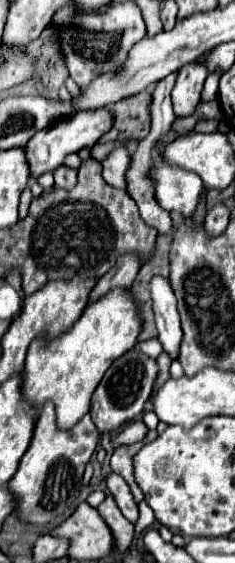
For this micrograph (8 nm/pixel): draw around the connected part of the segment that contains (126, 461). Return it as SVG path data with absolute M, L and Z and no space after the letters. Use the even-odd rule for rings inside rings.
M149 430L149 434L145 436L145 440L135 442L135 444L129 444L129 446L119 446L119 448L115 448L115 452L113 452L113 456L111 456L111 470L113 470L115 474L119 474L119 476L129 484L129 488L131 488L131 492L133 492L133 496L135 496L137 502L143 500L143 492L141 492L139 484L135 482L133 458L135 458L135 454L145 446L145 442L151 442L151 440L155 440L155 438L157 438L157 430Z

